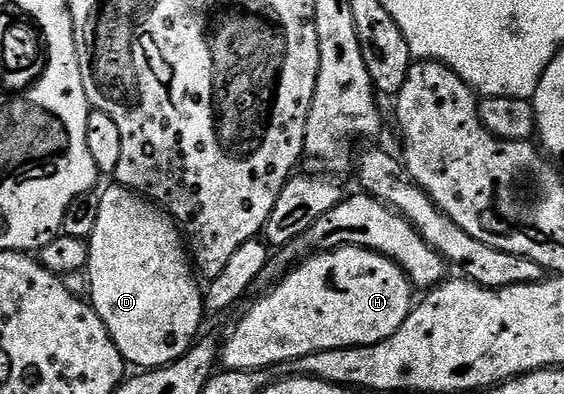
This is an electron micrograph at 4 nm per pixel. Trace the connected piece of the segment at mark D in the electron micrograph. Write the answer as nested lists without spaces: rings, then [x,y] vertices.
[[[116,183],[110,185],[109,190],[101,193],[99,219],[95,222],[95,231],[87,238],[87,272],[91,279],[89,297],[99,319],[103,319],[115,347],[119,347],[123,360],[130,366],[138,365],[136,368],[141,371],[161,369],[170,361],[188,353],[198,340],[202,332],[201,320],[207,317],[203,289],[197,286],[199,277],[191,264],[177,222],[140,193],[134,193],[132,189],[125,189]]]

